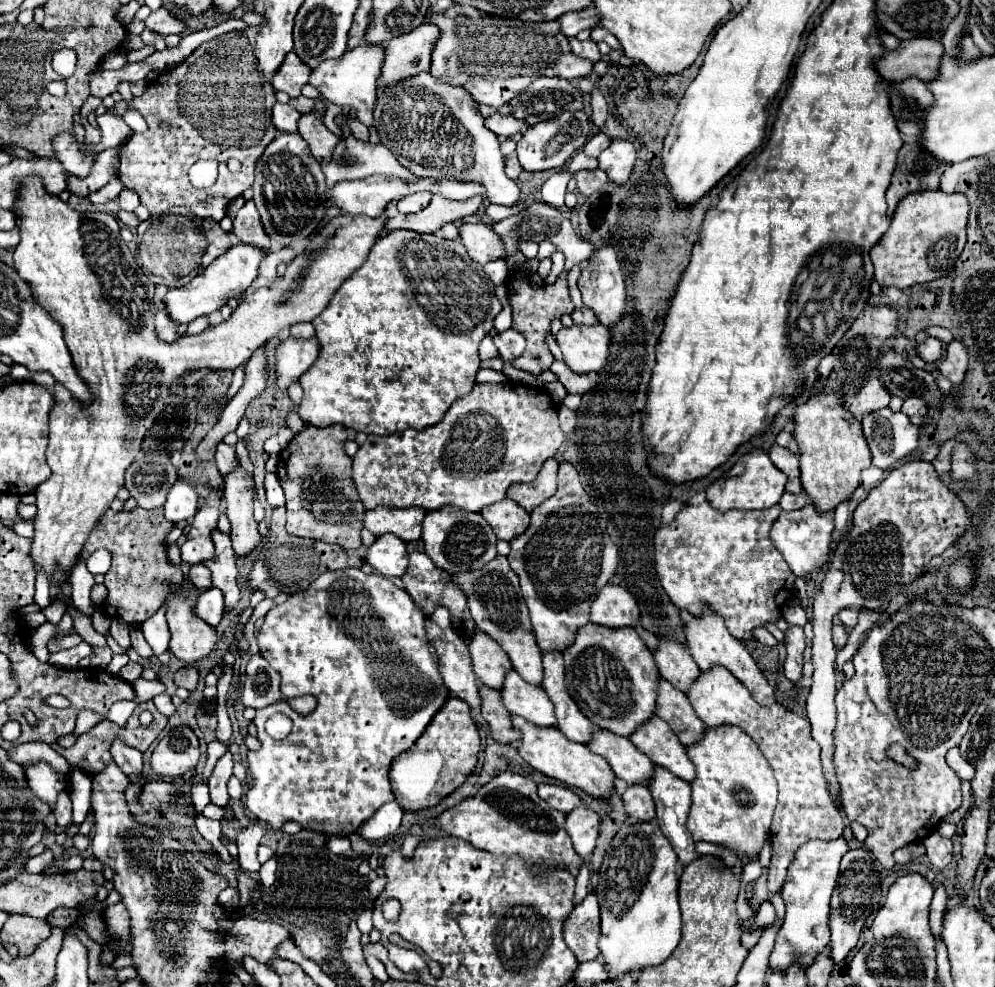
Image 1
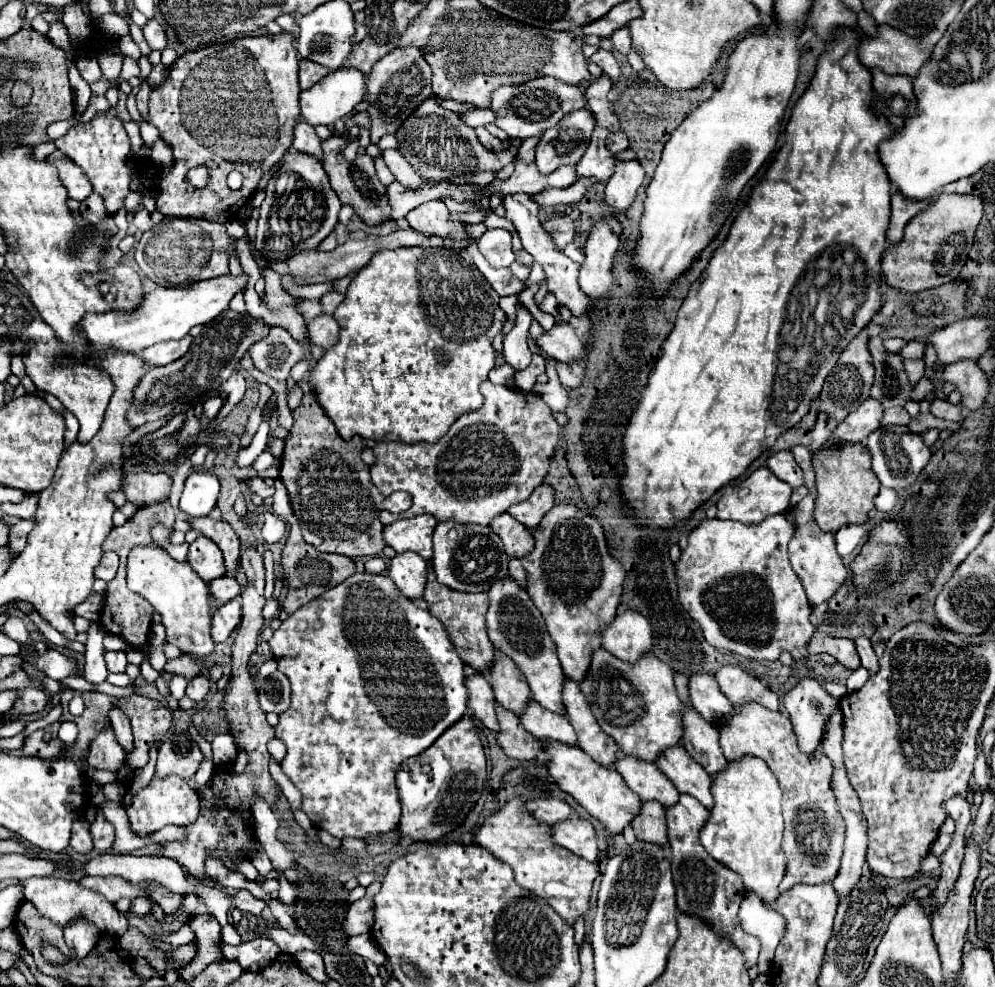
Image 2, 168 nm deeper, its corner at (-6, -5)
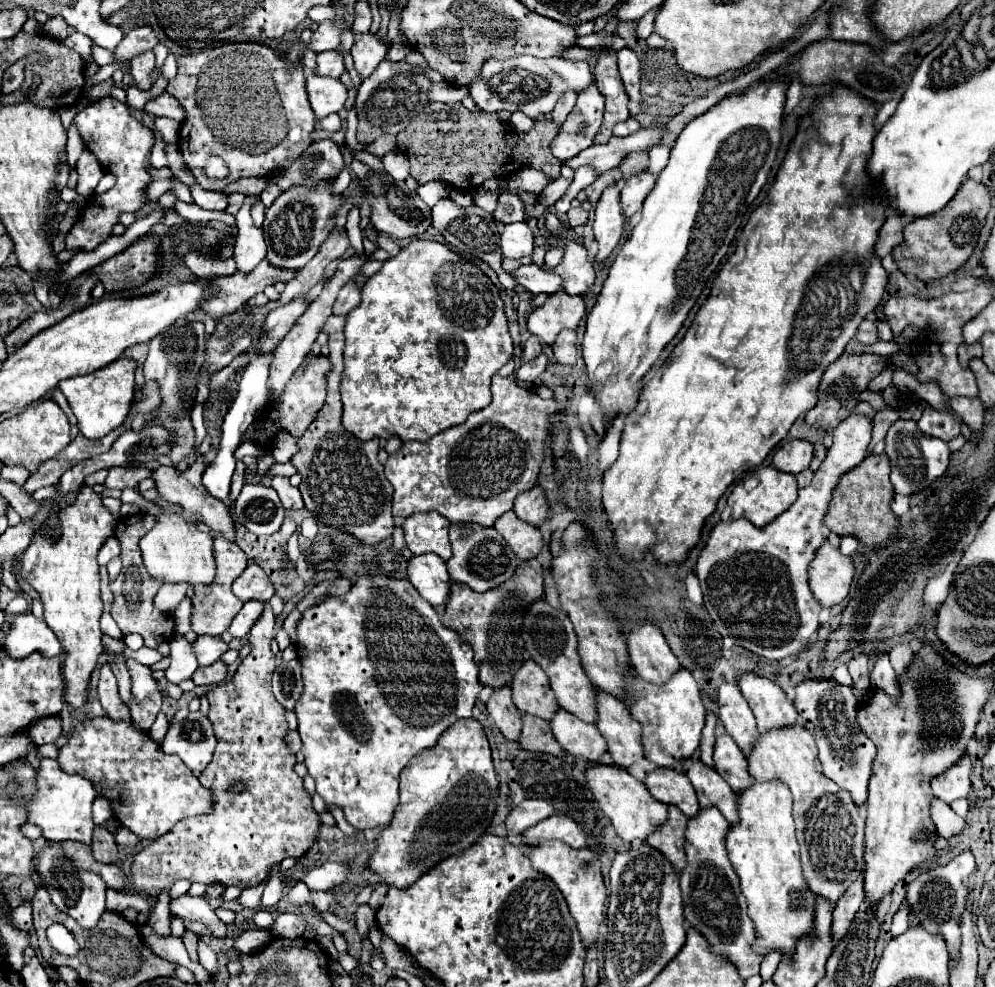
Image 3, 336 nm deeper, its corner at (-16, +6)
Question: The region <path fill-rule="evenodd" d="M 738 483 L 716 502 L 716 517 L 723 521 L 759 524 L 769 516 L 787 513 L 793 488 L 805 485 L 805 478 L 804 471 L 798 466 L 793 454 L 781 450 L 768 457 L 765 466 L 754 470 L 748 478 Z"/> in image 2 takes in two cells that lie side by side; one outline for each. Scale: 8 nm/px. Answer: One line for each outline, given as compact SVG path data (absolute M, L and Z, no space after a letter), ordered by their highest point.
M781 450L768 457L766 467L780 480L790 484L792 489L805 485L804 471L800 469L793 454L788 450Z
M762 466L754 470L748 478L728 489L716 502L716 517L723 521L738 521L743 524L759 524L772 515L787 513L793 492L787 482L780 480L768 467Z

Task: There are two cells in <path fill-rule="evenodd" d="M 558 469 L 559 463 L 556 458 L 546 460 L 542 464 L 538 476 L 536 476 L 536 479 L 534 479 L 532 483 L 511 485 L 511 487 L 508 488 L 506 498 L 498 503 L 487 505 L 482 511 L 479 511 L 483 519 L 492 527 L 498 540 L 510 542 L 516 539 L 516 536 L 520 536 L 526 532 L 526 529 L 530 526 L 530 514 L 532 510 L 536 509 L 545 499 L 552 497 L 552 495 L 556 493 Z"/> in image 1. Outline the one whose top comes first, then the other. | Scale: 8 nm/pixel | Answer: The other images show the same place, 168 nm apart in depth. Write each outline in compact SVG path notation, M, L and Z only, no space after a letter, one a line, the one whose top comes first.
M556 458L546 460L532 483L511 485L508 488L506 498L512 499L528 514L531 514L532 510L541 505L545 499L556 493L558 469L559 463Z
M504 498L498 503L487 505L479 512L492 527L498 540L510 542L530 526L530 514L512 499Z

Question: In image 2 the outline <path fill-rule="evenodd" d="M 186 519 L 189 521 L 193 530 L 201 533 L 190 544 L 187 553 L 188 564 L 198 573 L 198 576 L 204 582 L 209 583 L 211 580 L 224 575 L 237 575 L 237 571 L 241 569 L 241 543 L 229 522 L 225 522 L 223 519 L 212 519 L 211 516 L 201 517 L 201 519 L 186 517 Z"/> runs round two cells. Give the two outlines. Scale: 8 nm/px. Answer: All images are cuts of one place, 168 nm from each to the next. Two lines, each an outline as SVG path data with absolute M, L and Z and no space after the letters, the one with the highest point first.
M211 516L201 517L201 519L186 517L186 519L193 530L197 530L218 545L223 554L225 575L237 575L237 571L241 569L241 543L229 522L212 519Z
M200 535L189 547L188 564L204 582L209 583L211 580L225 575L226 569L222 551L213 540Z

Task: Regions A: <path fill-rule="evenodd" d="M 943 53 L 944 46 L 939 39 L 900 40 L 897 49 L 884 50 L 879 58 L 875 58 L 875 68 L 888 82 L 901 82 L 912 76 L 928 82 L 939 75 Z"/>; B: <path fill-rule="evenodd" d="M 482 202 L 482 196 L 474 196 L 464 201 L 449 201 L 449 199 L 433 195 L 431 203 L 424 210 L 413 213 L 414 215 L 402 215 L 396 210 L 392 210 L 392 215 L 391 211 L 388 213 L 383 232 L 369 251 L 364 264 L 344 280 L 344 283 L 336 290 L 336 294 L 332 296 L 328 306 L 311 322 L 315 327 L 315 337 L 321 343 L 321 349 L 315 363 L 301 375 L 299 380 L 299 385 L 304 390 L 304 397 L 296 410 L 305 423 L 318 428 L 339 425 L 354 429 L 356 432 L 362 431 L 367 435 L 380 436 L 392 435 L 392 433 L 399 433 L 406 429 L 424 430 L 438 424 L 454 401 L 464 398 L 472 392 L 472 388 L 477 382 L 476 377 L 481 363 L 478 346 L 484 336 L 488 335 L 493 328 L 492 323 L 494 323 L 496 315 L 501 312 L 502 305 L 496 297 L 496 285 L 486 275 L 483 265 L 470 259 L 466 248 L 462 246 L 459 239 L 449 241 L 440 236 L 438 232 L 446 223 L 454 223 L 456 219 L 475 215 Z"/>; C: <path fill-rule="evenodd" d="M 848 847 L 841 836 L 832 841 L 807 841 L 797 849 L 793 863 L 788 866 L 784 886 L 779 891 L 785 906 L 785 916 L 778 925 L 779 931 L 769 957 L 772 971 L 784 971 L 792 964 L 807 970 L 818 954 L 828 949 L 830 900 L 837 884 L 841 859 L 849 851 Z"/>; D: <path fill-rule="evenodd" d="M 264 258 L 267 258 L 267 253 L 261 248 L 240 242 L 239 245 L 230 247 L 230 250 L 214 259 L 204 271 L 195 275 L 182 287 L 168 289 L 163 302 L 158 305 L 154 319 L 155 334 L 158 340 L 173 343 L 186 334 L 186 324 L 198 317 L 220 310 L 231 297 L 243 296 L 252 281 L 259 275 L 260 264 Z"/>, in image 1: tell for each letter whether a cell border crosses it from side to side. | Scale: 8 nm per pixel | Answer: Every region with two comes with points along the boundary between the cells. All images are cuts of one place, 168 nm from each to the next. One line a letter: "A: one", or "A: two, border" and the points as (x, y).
A: one
B: two, border (382, 233), (395, 229), (437, 233)
C: one
D: two, border (163, 302), (164, 311), (175, 322), (185, 324)

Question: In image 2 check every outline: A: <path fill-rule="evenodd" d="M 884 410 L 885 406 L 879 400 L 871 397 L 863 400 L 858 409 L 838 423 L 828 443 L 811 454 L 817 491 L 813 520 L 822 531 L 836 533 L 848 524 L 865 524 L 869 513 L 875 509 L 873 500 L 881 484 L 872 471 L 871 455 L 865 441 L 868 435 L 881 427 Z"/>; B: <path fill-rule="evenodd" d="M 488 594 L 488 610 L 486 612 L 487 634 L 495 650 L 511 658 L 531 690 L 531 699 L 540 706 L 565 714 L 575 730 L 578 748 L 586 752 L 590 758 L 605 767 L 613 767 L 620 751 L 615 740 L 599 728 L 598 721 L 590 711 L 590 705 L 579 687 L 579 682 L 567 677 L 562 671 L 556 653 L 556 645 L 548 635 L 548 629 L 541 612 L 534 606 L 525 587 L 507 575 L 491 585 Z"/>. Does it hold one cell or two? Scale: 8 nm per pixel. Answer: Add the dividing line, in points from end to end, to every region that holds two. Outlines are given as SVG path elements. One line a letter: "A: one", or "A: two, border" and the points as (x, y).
A: two, border (828, 443), (833, 445), (837, 442), (846, 441), (864, 443)
B: two, border (565, 675), (562, 679), (561, 689), (562, 710), (565, 713)

